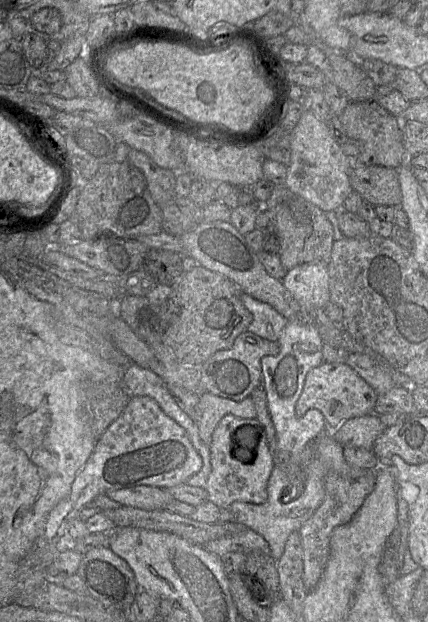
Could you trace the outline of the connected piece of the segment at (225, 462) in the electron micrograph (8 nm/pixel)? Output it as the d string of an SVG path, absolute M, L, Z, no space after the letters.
M231 414L225 415L212 433L209 448L211 472L204 487L208 501L220 508L229 508L236 501L262 504L267 500L266 487L274 467L274 456L268 446L266 431L256 418L243 419Z

